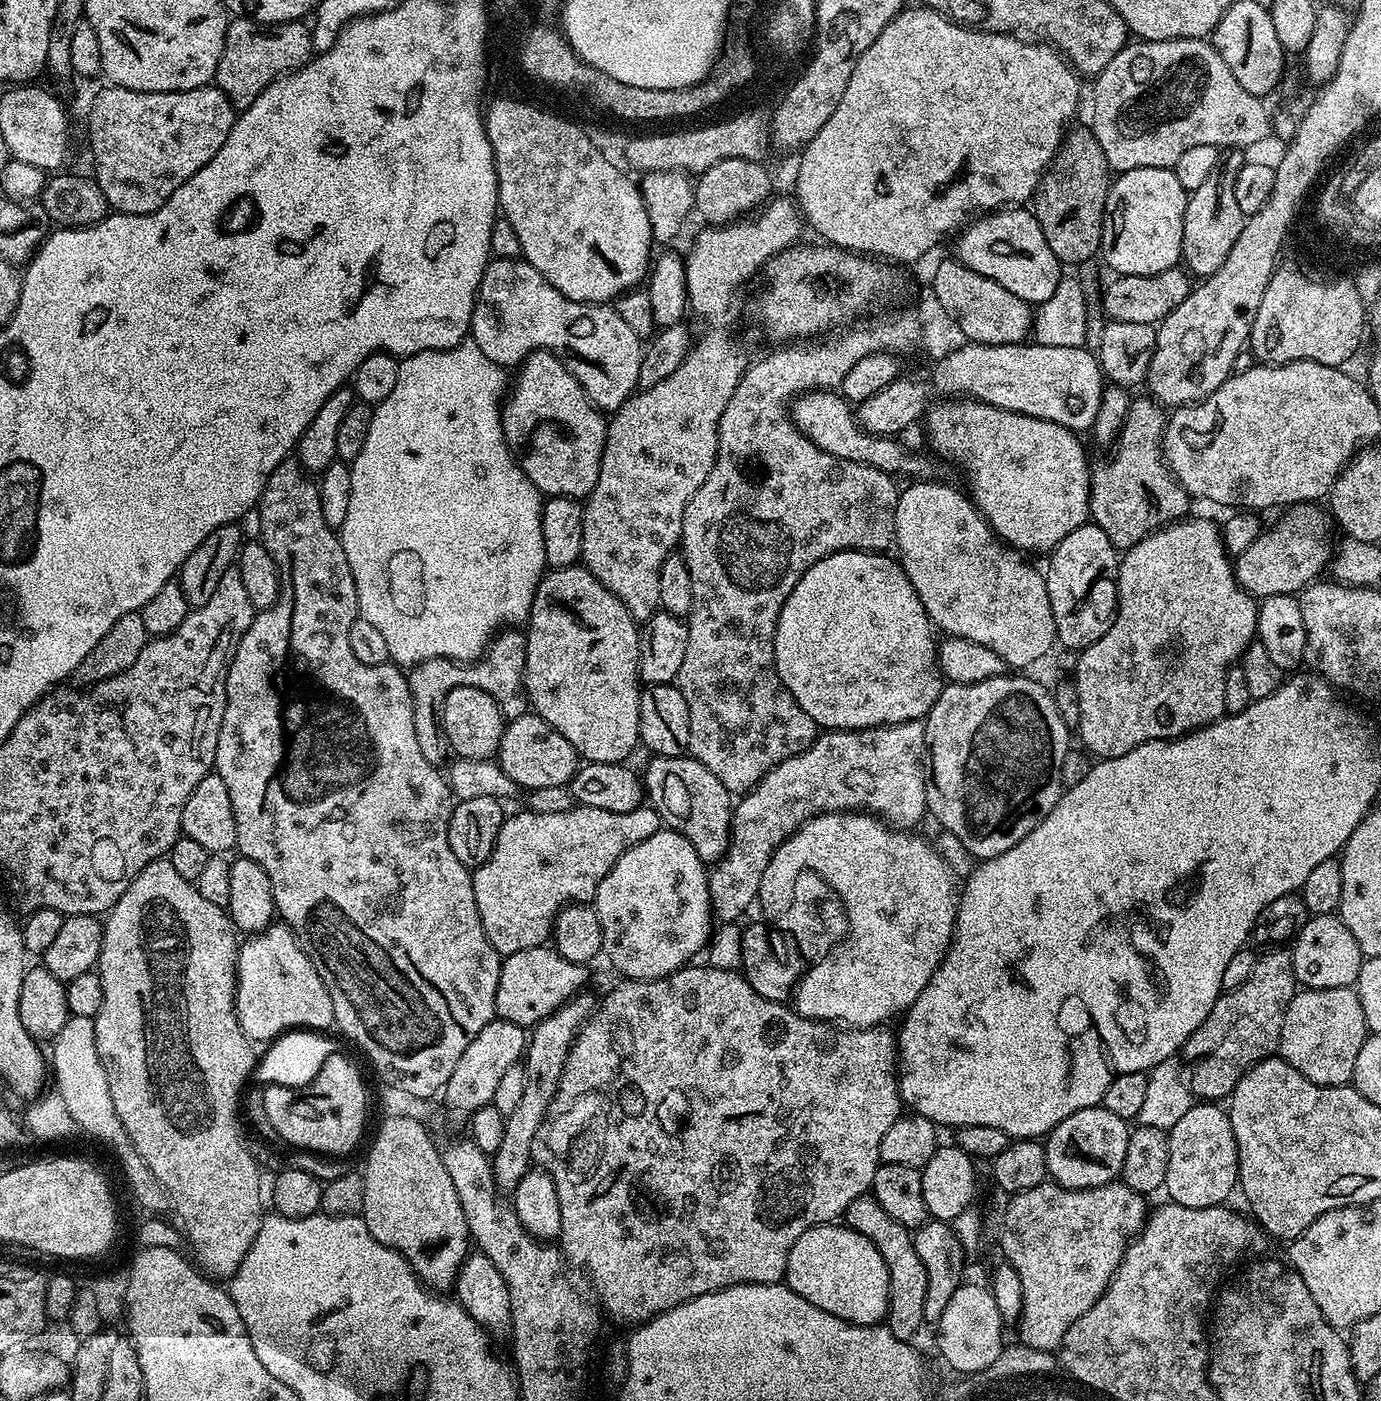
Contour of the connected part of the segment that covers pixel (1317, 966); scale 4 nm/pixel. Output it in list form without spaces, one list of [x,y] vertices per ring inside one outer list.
[[[1339,915],[1312,916],[1291,941],[1290,951],[1297,985],[1304,988],[1350,988],[1358,978],[1362,953],[1354,934],[1346,930]]]

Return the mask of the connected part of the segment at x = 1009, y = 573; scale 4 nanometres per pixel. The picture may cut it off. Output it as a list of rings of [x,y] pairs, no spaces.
[[[913,481],[897,495],[894,548],[900,551],[900,565],[904,567],[918,598],[922,598],[926,614],[939,631],[941,628],[944,636],[957,636],[978,642],[978,646],[990,646],[990,650],[994,650],[1009,669],[1028,670],[1049,651],[1048,656],[1053,651],[1052,644],[1057,643],[1054,610],[1050,610],[1045,573],[1027,564],[1024,561],[1027,559],[1015,548],[1008,547],[962,490],[961,493],[952,486],[934,481]]]

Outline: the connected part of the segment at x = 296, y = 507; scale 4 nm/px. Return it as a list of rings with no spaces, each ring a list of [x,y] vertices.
[[[289,458],[283,460],[274,470],[274,474],[270,474],[270,478],[260,495],[259,512],[261,536],[259,536],[259,539],[262,541],[264,549],[274,558],[274,562],[280,571],[280,593],[274,602],[274,606],[257,611],[256,617],[252,619],[250,630],[246,630],[246,634],[242,634],[242,638],[236,647],[236,653],[228,664],[226,710],[222,714],[222,730],[218,730],[218,750],[216,751],[214,772],[215,775],[222,778],[222,782],[226,782],[226,790],[230,790],[230,806],[234,810],[234,818],[236,819],[236,848],[239,855],[243,859],[258,862],[258,866],[262,866],[262,870],[266,870],[266,874],[272,883],[272,893],[274,894],[279,919],[292,929],[292,933],[296,935],[296,941],[300,943],[302,950],[310,958],[314,970],[318,970],[318,978],[322,978],[322,982],[330,994],[334,1006],[334,1018],[336,1019],[335,1027],[340,1028],[341,1034],[350,1043],[357,1044],[364,1051],[365,1058],[376,1067],[377,1074],[390,1087],[397,1088],[398,1091],[405,1092],[408,1096],[417,1096],[418,1099],[424,1100],[427,1096],[434,1095],[435,1092],[437,1095],[448,1085],[450,1074],[454,1074],[454,1066],[458,1066],[458,1058],[462,1058],[466,1046],[470,1046],[470,1042],[474,1042],[475,1036],[482,1031],[482,1026],[486,1026],[491,1020],[497,1019],[496,995],[498,994],[498,974],[500,973],[502,957],[499,952],[494,950],[494,946],[486,938],[486,930],[482,926],[482,918],[478,914],[478,902],[474,902],[472,872],[462,862],[458,862],[458,858],[454,858],[454,850],[450,850],[448,823],[452,817],[454,797],[451,788],[448,787],[447,779],[442,775],[441,769],[437,765],[426,762],[426,757],[423,756],[422,749],[418,746],[418,734],[414,734],[414,706],[412,705],[412,695],[410,694],[407,675],[392,662],[379,664],[378,666],[366,666],[366,662],[358,662],[358,658],[354,658],[354,653],[350,650],[350,626],[358,619],[354,574],[350,570],[350,562],[346,562],[346,554],[342,550],[342,542],[337,529],[328,525],[326,518],[322,518],[322,502],[320,501],[320,490],[317,481],[300,465],[299,459]]]

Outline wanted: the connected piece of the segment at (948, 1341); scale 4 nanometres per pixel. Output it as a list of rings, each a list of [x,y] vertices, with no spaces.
[[[964,1282],[950,1298],[949,1304],[946,1305],[942,1317],[936,1325],[924,1324],[922,1327],[918,1327],[917,1332],[913,1333],[912,1339],[909,1340],[909,1344],[925,1357],[940,1356],[950,1367],[958,1371],[955,1373],[967,1376],[985,1371],[998,1360],[1004,1349],[1002,1330],[1004,1330],[1004,1323],[998,1311],[998,1306],[995,1305],[991,1289],[987,1285]]]

